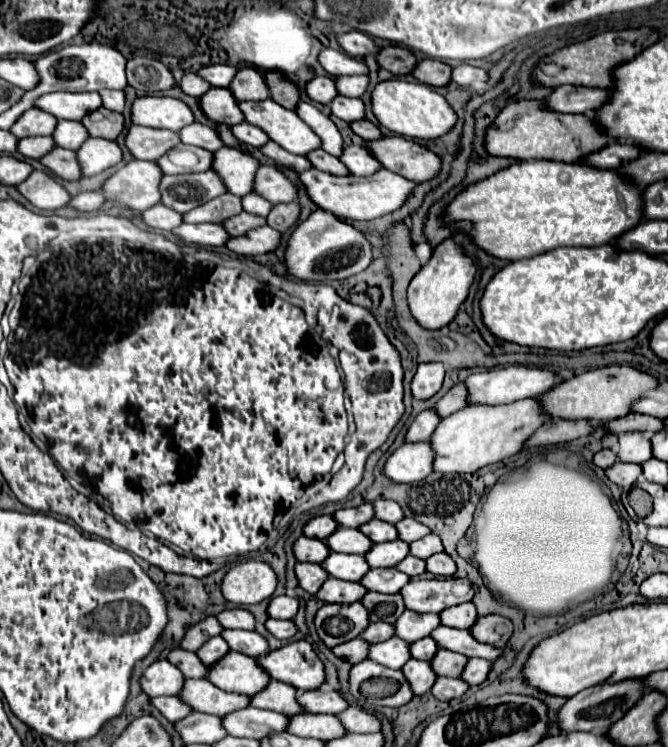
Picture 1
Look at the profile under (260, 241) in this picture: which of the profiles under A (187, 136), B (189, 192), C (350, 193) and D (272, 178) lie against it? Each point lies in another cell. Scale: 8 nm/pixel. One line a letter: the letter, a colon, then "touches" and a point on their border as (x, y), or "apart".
A: apart
B: apart
C: apart
D: apart

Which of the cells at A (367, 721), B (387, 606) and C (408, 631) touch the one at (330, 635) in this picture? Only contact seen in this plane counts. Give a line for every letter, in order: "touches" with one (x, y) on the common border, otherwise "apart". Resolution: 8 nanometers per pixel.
A: apart
B: touches (364, 607)
C: apart

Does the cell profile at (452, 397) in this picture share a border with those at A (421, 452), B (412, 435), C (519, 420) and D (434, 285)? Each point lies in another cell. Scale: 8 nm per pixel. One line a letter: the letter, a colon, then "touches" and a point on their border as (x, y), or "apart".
A: apart
B: touches (437, 413)
C: touches (453, 412)
D: apart

